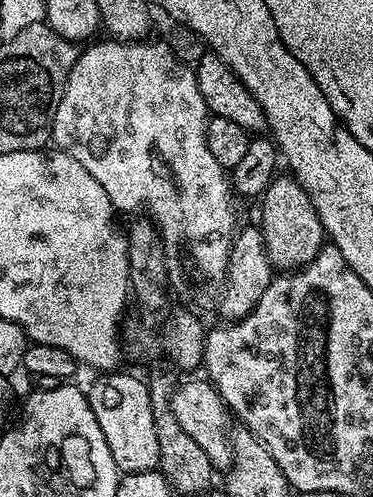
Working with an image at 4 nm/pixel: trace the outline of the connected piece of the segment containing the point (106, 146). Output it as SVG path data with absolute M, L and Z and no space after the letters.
M106 39L107 41L96 40L96 45L88 44L86 48L80 52L79 57L75 61L75 65L69 71L67 76L67 86L65 87L65 95L61 95L61 103L57 107L57 115L55 122L51 128L51 141L64 153L73 155L73 159L77 159L77 163L81 163L81 167L85 167L85 171L89 171L89 175L93 175L93 179L97 179L97 183L101 183L101 187L105 187L105 191L109 195L111 204L116 210L131 215L144 211L146 216L154 221L154 225L159 231L163 240L163 253L167 257L167 279L172 290L175 289L183 297L195 301L198 297L203 297L206 293L218 294L222 290L227 279L227 268L231 262L231 242L237 232L237 224L235 225L235 209L231 206L231 197L233 198L233 186L229 180L228 174L221 167L221 163L217 163L217 159L213 159L213 151L209 151L207 146L207 122L209 120L209 110L205 99L201 95L201 87L197 87L197 79L195 78L194 68L186 65L181 59L177 59L177 55L171 50L170 44L166 40L151 41L152 39L144 39L142 41L117 41L114 39Z

